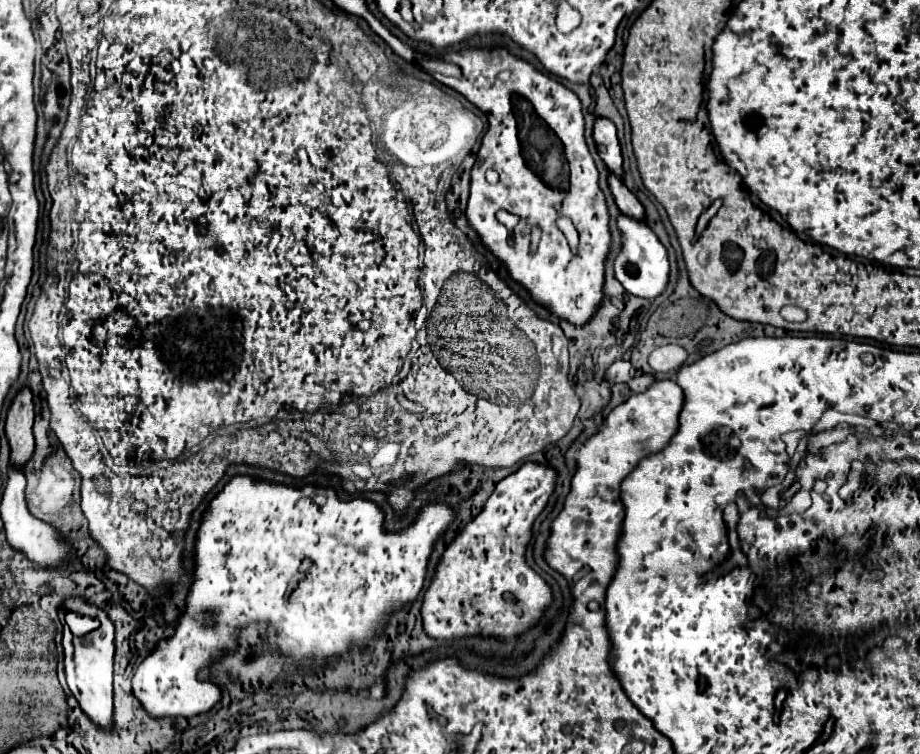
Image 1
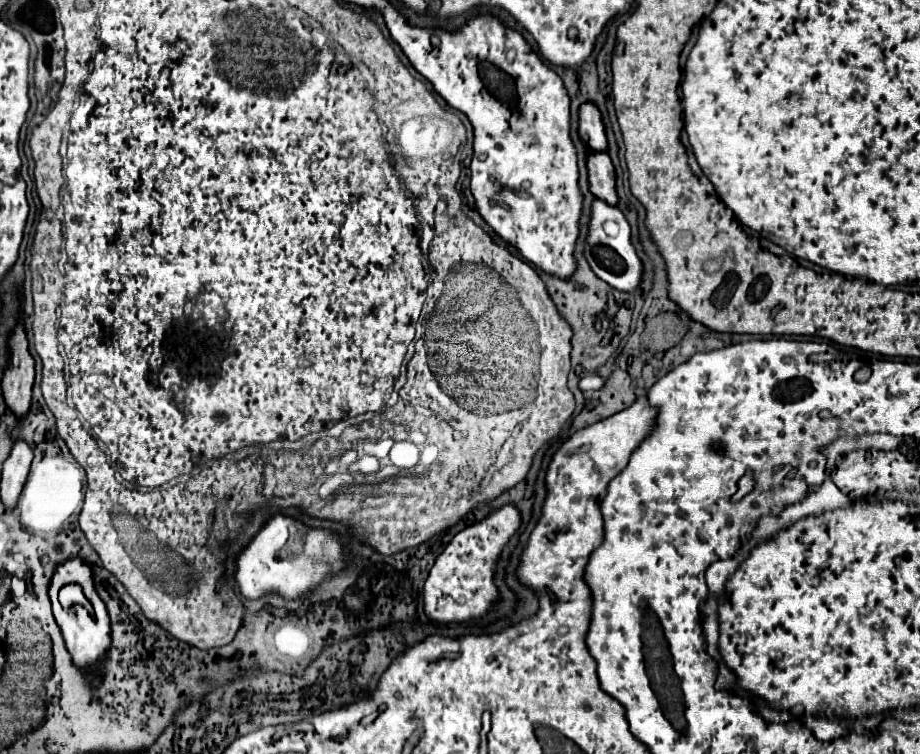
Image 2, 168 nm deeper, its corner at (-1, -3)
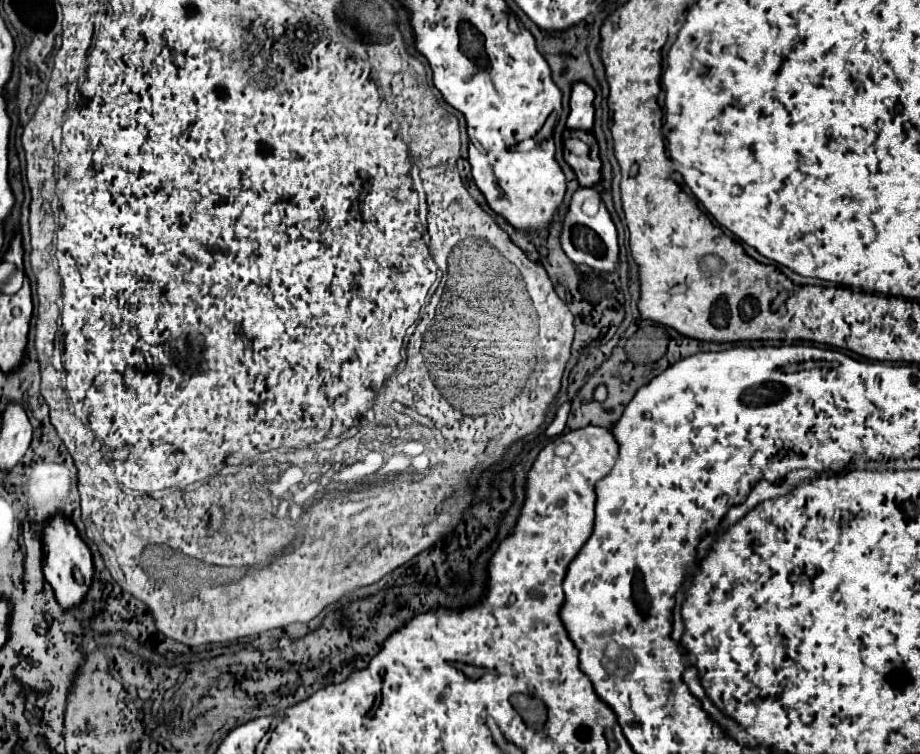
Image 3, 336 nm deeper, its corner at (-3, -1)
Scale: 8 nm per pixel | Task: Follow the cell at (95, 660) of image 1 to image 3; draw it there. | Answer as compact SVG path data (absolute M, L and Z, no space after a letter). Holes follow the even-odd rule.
M55 514L47 520L47 524L43 526L43 574L47 578L47 582L53 586L57 602L61 604L61 608L69 610L75 608L83 602L85 592L91 586L91 578L93 578L93 558L91 552L87 548L87 544L81 540L77 528L73 526L73 522L61 514ZM73 566L79 568L81 572L81 580L75 580L71 570Z

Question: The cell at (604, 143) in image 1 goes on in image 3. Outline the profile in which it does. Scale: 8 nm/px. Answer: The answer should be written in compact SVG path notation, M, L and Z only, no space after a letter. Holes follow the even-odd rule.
M575 82L571 86L571 100L569 100L569 116L566 127L569 130L591 130L593 128L593 98L595 92L585 82Z

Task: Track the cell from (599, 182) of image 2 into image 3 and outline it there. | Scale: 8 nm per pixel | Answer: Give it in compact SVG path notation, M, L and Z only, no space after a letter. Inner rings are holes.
M581 132L581 134L577 134L577 138L587 144L589 152L583 154L583 156L577 156L577 154L565 150L563 156L565 156L567 164L573 168L579 184L581 184L581 186L593 186L593 184L599 182L599 178L601 178L599 146L597 146L597 140L595 140L595 136L593 136L591 132Z

